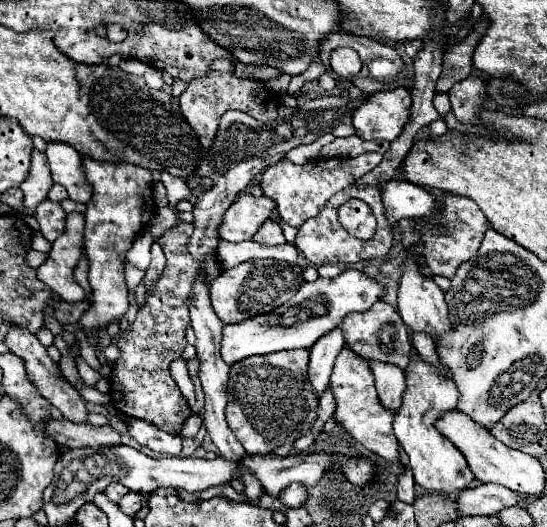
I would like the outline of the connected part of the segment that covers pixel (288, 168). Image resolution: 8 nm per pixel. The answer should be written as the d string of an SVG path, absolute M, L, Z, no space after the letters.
M362 153L354 159L344 159L344 157L320 159L320 161L314 159L304 165L294 165L288 159L282 159L280 163L266 167L266 171L262 173L260 185L264 195L272 197L278 203L278 215L282 217L282 221L286 221L292 227L300 227L306 219L316 217L332 195L336 195L338 191L354 183L358 177L374 169L380 161L382 161L382 155L378 153Z

